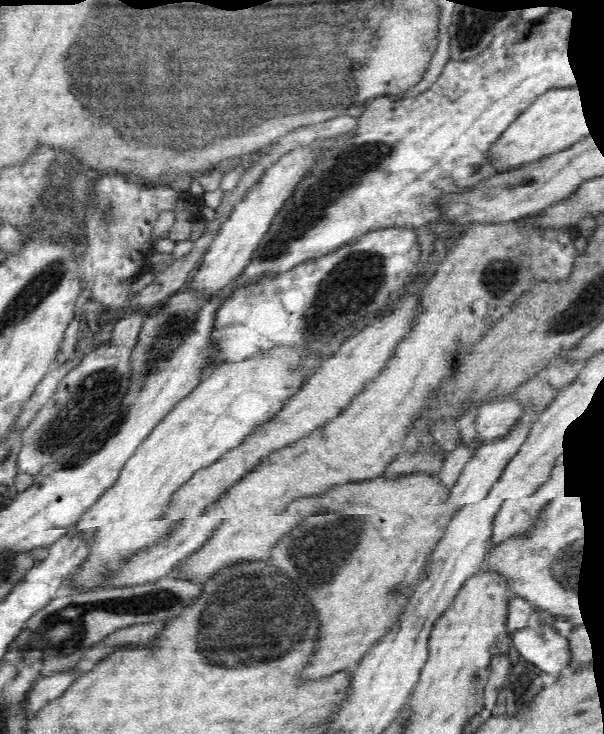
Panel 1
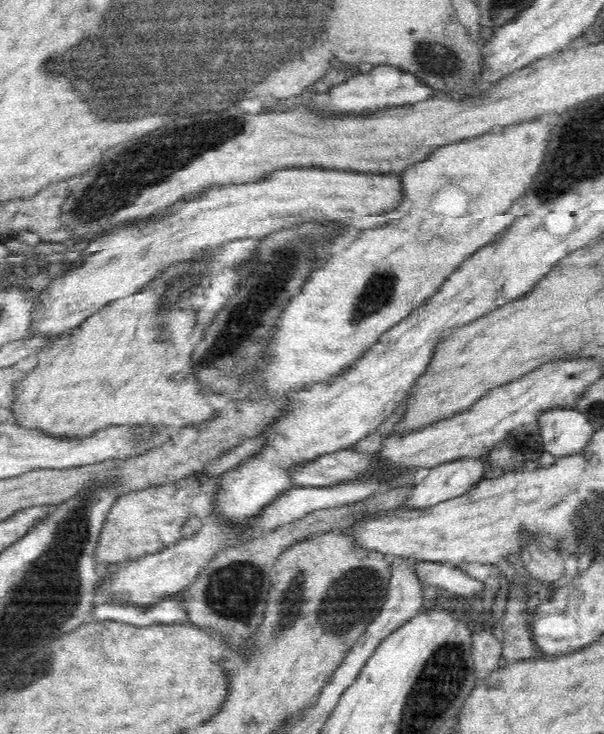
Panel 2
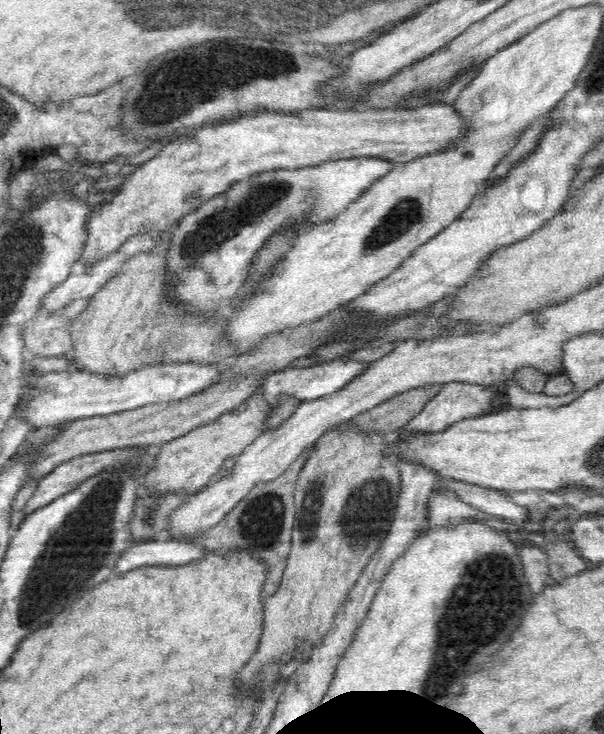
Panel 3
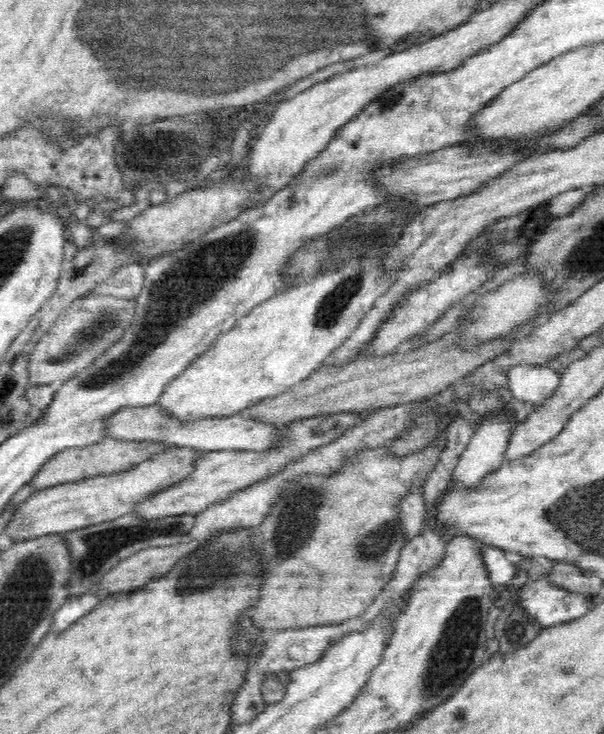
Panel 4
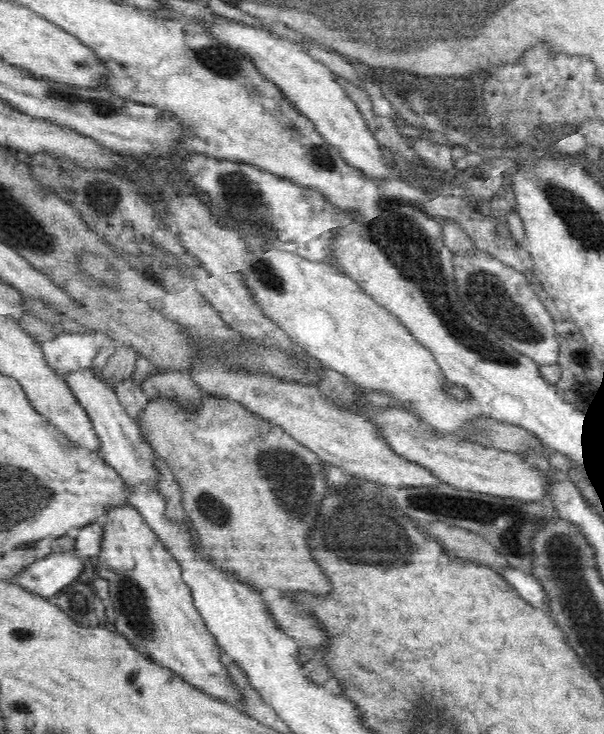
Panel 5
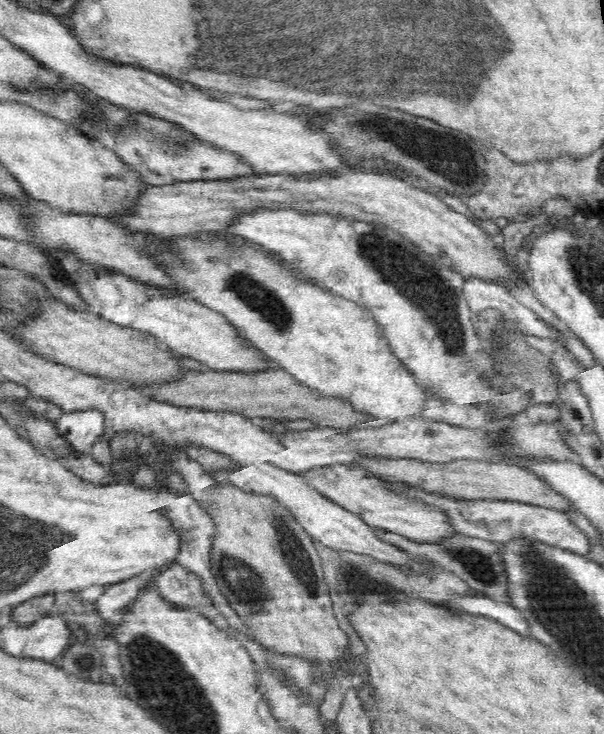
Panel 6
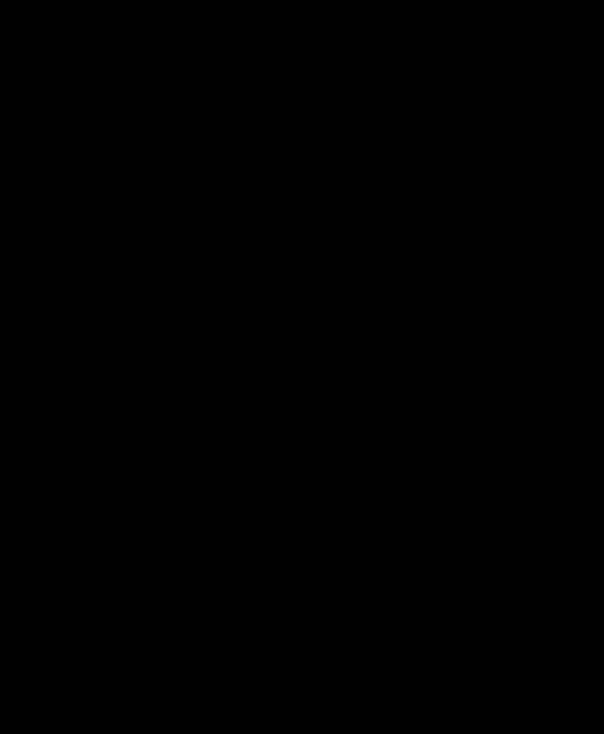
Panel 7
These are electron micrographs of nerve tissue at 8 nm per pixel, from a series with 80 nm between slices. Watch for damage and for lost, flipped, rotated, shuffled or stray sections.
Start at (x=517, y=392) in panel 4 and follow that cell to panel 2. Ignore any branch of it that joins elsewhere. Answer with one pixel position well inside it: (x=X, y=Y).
(x=568, y=432)

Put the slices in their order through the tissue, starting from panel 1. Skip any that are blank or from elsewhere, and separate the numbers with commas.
1, 5, 4, 6, 3, 2

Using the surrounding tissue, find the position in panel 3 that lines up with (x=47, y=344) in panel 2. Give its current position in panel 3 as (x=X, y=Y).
(x=83, y=283)

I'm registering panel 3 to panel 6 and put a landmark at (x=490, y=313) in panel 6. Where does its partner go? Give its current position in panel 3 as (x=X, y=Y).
(x=140, y=265)

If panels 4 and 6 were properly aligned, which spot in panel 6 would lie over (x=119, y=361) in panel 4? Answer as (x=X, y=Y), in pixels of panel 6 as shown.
(x=480, y=372)

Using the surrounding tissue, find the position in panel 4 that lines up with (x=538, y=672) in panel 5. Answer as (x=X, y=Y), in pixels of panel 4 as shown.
(x=43, y=707)

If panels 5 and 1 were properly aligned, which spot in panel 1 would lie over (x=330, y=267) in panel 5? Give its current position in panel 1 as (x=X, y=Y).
(x=236, y=352)

